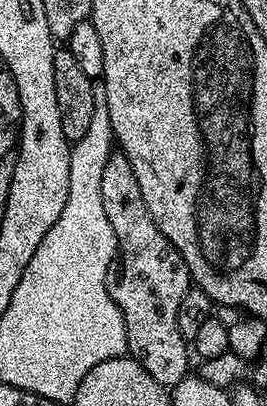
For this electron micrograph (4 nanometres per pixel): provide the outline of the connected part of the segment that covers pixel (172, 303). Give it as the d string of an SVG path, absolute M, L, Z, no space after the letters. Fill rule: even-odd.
M112 152L109 156L109 160L105 164L105 168L101 172L101 204L105 204L105 216L109 216L109 224L113 224L115 244L117 247L117 253L111 272L107 275L107 291L113 300L113 304L117 304L117 308L123 313L125 336L127 337L127 354L138 361L140 366L145 368L145 371L149 372L149 375L157 380L158 384L166 388L175 387L179 381L189 374L189 369L187 369L187 350L189 354L189 342L188 339L181 336L181 332L177 328L177 307L181 304L181 296L185 296L185 292L192 289L193 279L191 273L187 271L187 265L181 256L181 252L177 248L173 248L173 244L169 244L165 232L161 232L161 228L157 228L153 216L149 216L149 208L145 208L145 200L141 200L141 187L137 185L137 176L133 176L133 164L129 164L129 160L122 152Z

